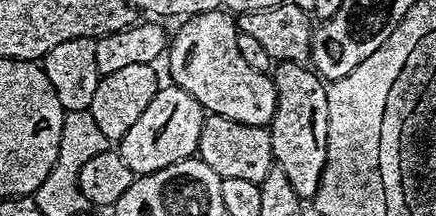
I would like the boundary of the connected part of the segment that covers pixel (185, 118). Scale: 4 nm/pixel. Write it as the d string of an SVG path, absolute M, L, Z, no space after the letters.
M174 84L160 85L159 91L149 100L149 108L133 123L133 128L117 144L121 160L137 175L152 174L169 164L196 157L201 140L205 111L197 99Z

